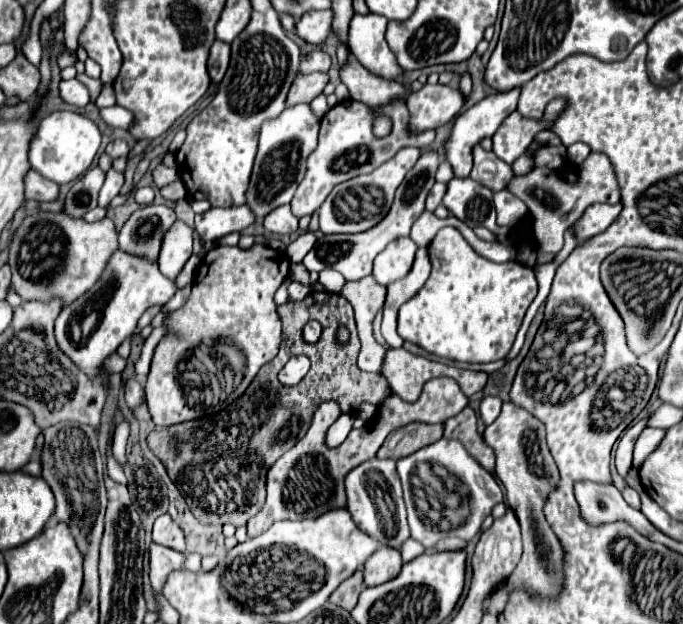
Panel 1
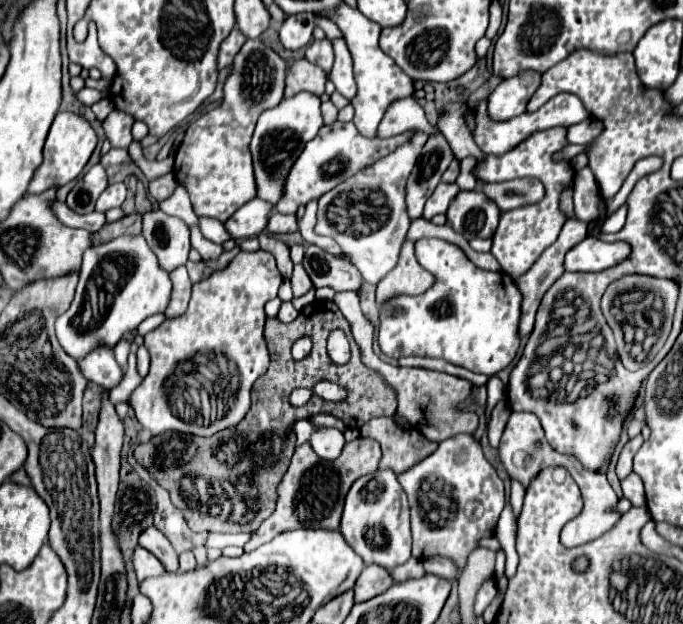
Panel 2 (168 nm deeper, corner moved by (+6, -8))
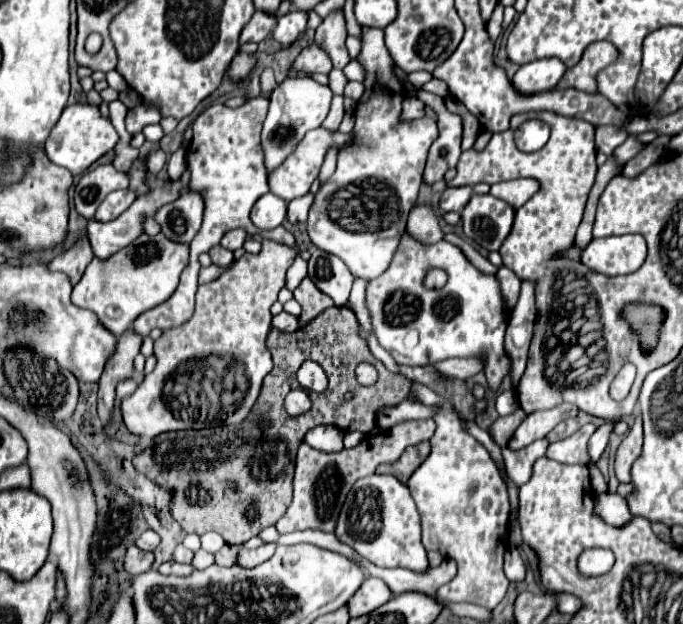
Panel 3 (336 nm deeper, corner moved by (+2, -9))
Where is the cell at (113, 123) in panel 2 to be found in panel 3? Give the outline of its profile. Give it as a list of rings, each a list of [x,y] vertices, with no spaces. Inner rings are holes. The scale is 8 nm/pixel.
[[[138,105],[134,109],[128,111],[126,115],[126,129],[130,135],[136,135],[142,131],[144,125],[150,125],[150,123],[158,123],[160,121],[160,113],[154,111],[152,107],[144,107],[144,105]]]

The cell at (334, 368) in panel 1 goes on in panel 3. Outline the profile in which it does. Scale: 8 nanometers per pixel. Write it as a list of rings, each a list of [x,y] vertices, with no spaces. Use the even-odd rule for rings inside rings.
[[[330,307],[330,309],[322,311],[318,317],[314,317],[306,327],[302,327],[294,333],[280,333],[278,329],[272,327],[268,333],[266,345],[272,353],[274,369],[264,377],[260,397],[258,397],[256,405],[252,407],[250,417],[242,425],[214,427],[214,429],[200,429],[200,431],[194,431],[194,429],[192,431],[168,431],[168,433],[158,435],[150,447],[146,447],[142,453],[138,453],[134,457],[136,471],[144,473],[148,479],[152,479],[160,487],[174,493],[172,503],[170,503],[170,511],[172,511],[172,517],[182,525],[182,529],[186,533],[204,535],[206,531],[216,531],[230,545],[244,543],[244,541],[252,539],[260,529],[274,525],[288,509],[288,505],[292,501],[294,459],[296,459],[298,445],[302,443],[308,429],[312,429],[316,425],[336,425],[344,431],[362,431],[366,435],[376,425],[376,413],[380,409],[398,405],[410,393],[410,379],[402,377],[398,373],[386,371],[384,363],[378,361],[370,353],[368,345],[364,343],[364,339],[358,333],[358,319],[356,319],[354,311],[348,307]],[[304,359],[312,359],[322,365],[322,369],[328,375],[328,389],[320,395],[310,393],[312,409],[304,415],[290,417],[284,411],[282,403],[284,403],[284,395],[288,395],[290,389],[298,389],[296,371]],[[360,361],[368,361],[368,363],[376,365],[376,369],[380,373],[380,379],[370,387],[362,387],[354,377],[354,369]],[[348,391],[354,393],[354,397],[350,401],[342,401],[344,399],[342,395]]]

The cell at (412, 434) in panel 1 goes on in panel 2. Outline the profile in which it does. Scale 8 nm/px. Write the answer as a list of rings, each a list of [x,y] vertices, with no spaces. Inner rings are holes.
[[[374,418],[360,428],[362,436],[374,438],[382,446],[380,470],[390,468],[396,474],[406,472],[436,450],[436,442],[426,440],[418,430],[402,430],[392,418]]]

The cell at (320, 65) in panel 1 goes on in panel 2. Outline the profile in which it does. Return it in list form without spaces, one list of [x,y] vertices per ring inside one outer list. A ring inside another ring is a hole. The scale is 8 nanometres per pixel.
[[[324,38],[324,40],[312,40],[306,46],[306,58],[310,58],[310,62],[322,66],[322,70],[330,72],[332,64],[334,64],[334,50],[332,50],[332,40]]]

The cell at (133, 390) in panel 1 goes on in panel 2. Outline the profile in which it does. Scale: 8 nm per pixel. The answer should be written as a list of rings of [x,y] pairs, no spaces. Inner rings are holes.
[[[100,342],[92,352],[78,360],[78,366],[88,382],[100,384],[108,390],[122,380],[122,370],[114,358],[114,350],[104,342]]]

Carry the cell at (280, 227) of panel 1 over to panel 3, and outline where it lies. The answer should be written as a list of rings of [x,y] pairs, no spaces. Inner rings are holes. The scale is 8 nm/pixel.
[[[308,193],[308,195],[304,195],[304,197],[300,197],[300,199],[294,199],[294,201],[290,201],[288,203],[288,221],[290,223],[306,223],[306,215],[308,215],[308,211],[310,211],[310,207],[312,207],[312,193]]]

